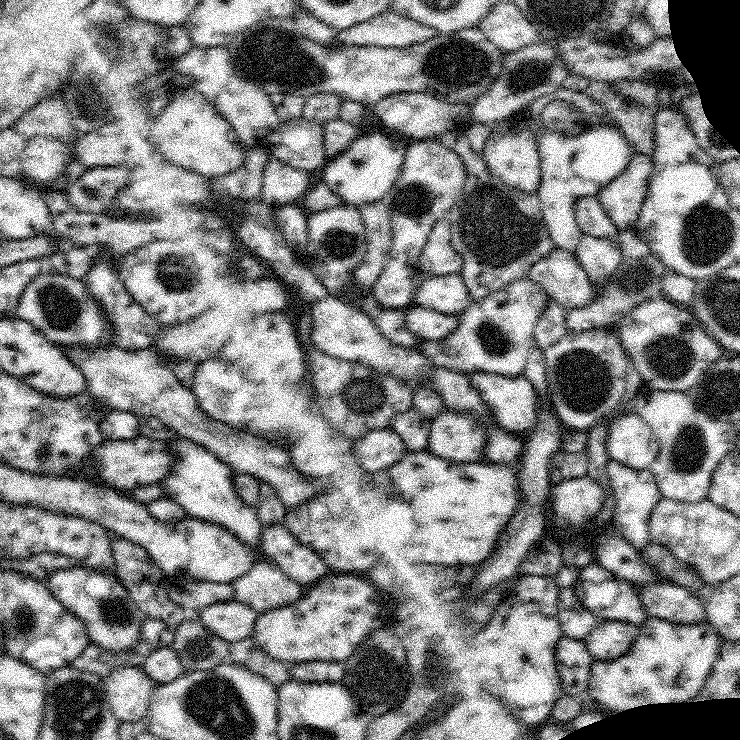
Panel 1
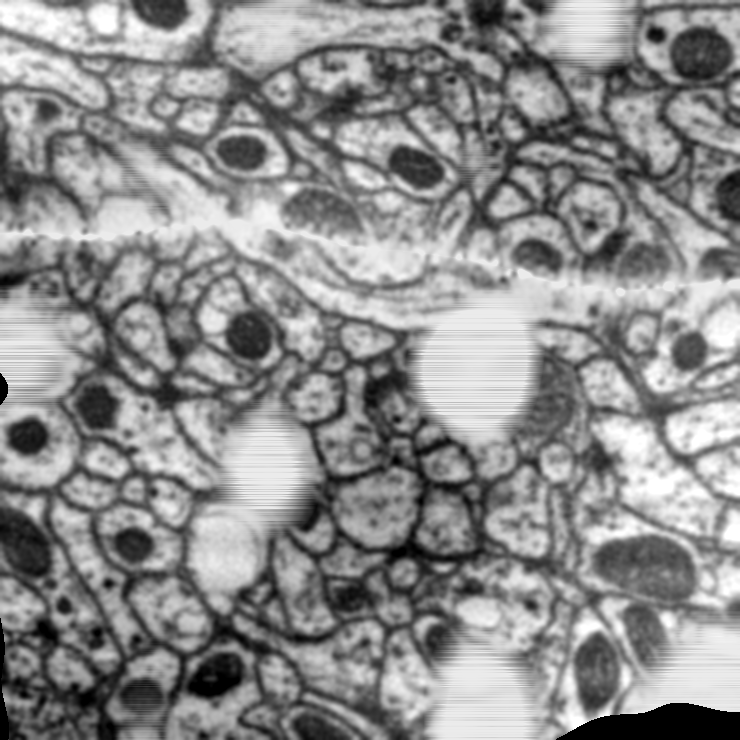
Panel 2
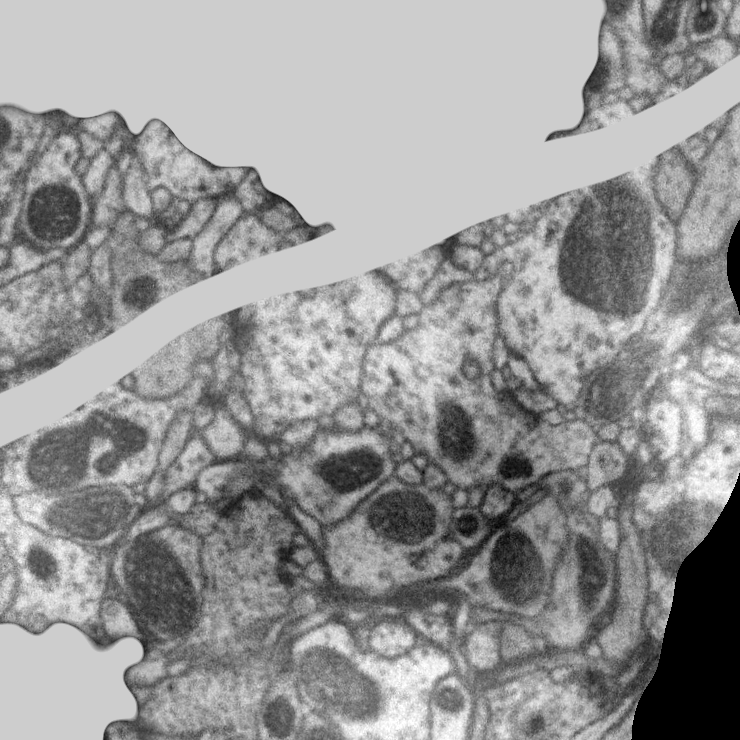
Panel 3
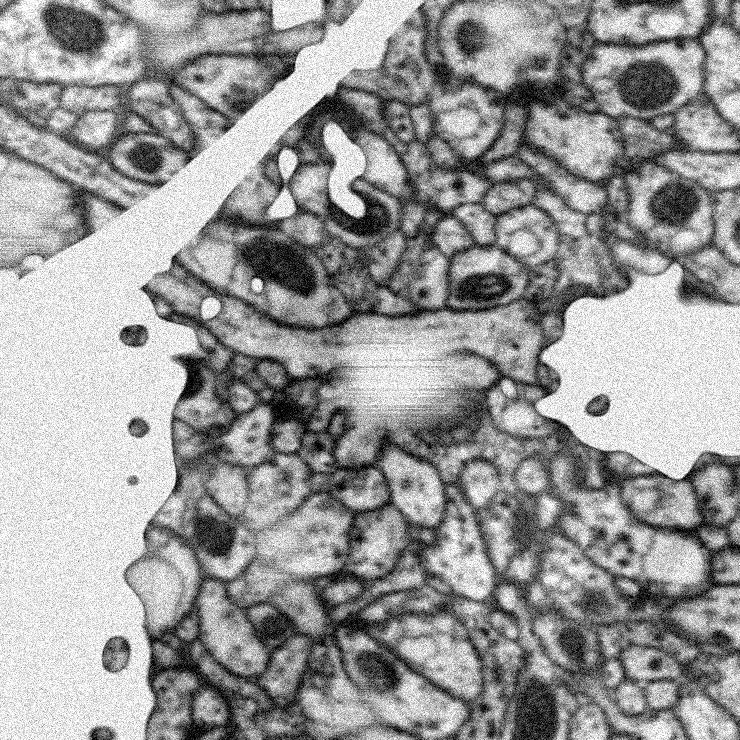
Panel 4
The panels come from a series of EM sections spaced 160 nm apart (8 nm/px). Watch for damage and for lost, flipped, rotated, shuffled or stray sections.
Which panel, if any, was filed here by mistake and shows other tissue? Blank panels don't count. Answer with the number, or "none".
3

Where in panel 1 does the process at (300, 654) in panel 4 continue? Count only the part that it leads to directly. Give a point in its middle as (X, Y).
(230, 709)

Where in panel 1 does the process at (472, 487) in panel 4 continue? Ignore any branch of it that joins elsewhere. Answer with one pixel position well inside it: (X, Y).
(381, 449)

